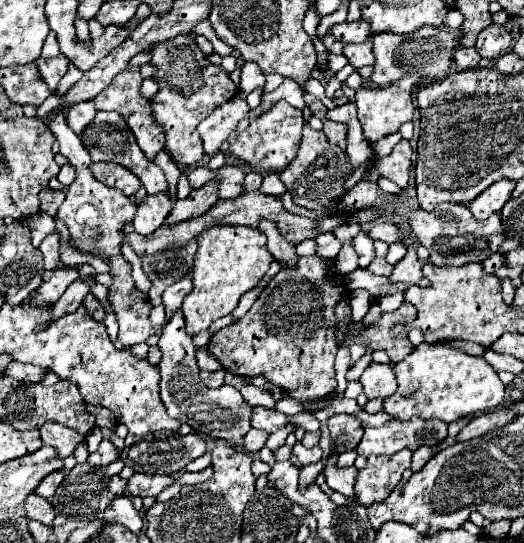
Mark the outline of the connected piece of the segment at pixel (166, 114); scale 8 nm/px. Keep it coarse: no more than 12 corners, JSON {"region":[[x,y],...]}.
{"region":[[189,34],[149,48],[165,150],[195,166],[195,130],[237,94]]}

